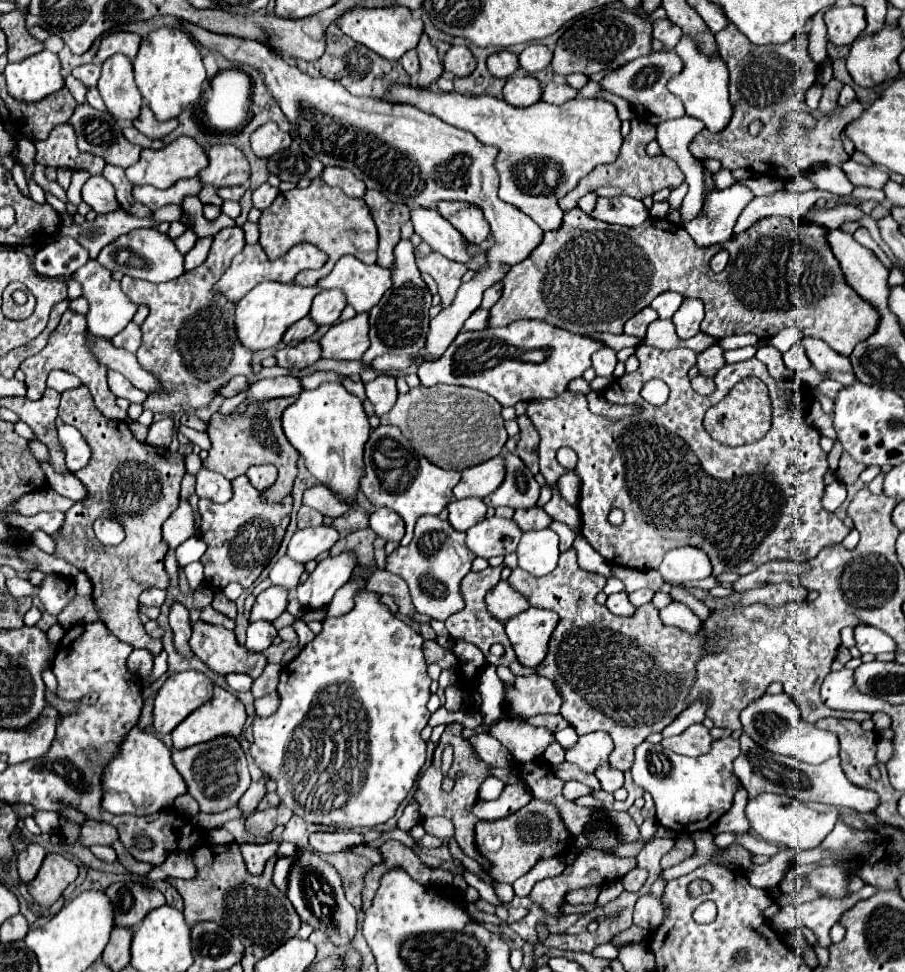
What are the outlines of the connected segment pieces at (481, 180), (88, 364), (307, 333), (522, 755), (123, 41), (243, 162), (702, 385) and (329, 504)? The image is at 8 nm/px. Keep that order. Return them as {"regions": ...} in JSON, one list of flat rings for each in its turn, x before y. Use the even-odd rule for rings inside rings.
{"regions":[[[187,22,185,28,203,48,217,50,227,60,251,64,265,76,267,88,279,100,283,114,291,122,291,138,307,156,319,158,325,166,341,166,351,170,365,182,367,188,383,192,391,202,403,202,411,208,431,208,441,200,465,200,483,210,487,222,491,224,493,240,487,250,487,264,481,266,467,284,459,286,451,306,431,318,423,350,411,356,379,356,373,360,373,368,379,376,399,378,405,376,407,368,411,368,417,360,439,360,461,332,463,322,481,306,483,292,493,284,503,282,511,266,523,262,533,248,539,246,543,236,543,230,529,216,499,200,499,174,495,172,499,148,483,146,473,134,449,126,435,114,427,114,413,104,399,104,383,98,357,98,333,80,311,78,255,40,219,36]],[[67,310,57,326,57,330,53,332,53,336,49,338,47,346,21,362,21,370,25,372,25,384,27,384,27,398,29,400,39,400,43,396,43,390,45,390,45,380,49,376,51,370,63,370,63,372,69,372,69,374,75,374,77,378,81,378,81,382,89,388,93,400,95,400,95,406,99,408,99,412,103,416,107,416,109,420,125,420,127,414,123,414,123,410,115,404,115,394,109,390,107,386,107,366,103,366,97,356,91,352,89,344,87,344,87,338,85,338,85,330,87,330,87,324,85,324,85,316,83,314,77,314,73,310]],[[305,316,303,320,299,320,299,322,295,322,287,332,285,332,285,336,283,336,283,342,285,344,295,344,295,342,303,342,303,340,307,340,307,338,311,338,313,334,315,334,315,330,317,330,319,326,309,318,309,316]],[[521,720,499,722,491,728,489,734,511,752,517,764,531,762,537,756,543,756,547,746,555,742,553,732,549,732,547,728,535,728]],[[113,32,113,34,107,34,101,40,97,58,101,62,105,62,113,54,125,54,125,56,129,56,133,60,137,50,139,50,139,44,141,44,141,36,139,34,133,34,133,32]],[[213,144,209,148,209,166,199,174,203,184,239,186,249,182,249,162,233,144]],[[701,374,691,380,691,386,693,386,693,390,695,390,697,394,701,394,701,396,709,396,709,394,715,392,715,382,713,382,713,378,705,378,705,376,701,376]],[[313,486,309,488,305,494,303,494,303,504,309,506,309,508,315,508,319,510,323,516,331,516,331,518,337,518,337,516,343,516,351,504,345,504,337,498,335,492,331,492,331,488,327,486]]]}

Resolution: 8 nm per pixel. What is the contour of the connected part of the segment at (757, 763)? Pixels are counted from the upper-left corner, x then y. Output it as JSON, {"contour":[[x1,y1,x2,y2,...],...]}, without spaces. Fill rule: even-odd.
{"contour":[[745,732,741,734,739,740,741,740,741,754,735,760,735,774,743,782,749,796,753,798,763,792,771,792,771,794,785,794,801,802,821,802,821,804,831,804,831,806,853,808,857,812,875,812,879,806,877,792,867,790,867,788,857,788,855,784,847,780,839,764,839,756,819,766,811,766,799,760,791,760,791,756,775,756,773,752,759,748,759,744,755,744]]}

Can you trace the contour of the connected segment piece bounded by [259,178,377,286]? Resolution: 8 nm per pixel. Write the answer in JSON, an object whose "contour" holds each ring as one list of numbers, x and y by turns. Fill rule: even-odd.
{"contour":[[315,178,309,188,281,192,275,198,275,202,261,212,259,226,261,226,259,244,263,246,271,260,283,256,291,246,299,242,315,244,329,256,329,260,325,262,323,268,319,268,319,272,301,272,295,278,295,284,299,286,315,286,323,276,327,276,333,270,335,262,347,254,359,258,363,264,377,262,377,228,365,200,351,198,341,188,327,186,321,178]]}

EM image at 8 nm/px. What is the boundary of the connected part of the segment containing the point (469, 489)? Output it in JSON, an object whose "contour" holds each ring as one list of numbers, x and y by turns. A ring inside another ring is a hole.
{"contour":[[495,456,483,464,463,470,461,482,453,488,455,498,485,498,499,488,505,480,505,462,503,456]]}

